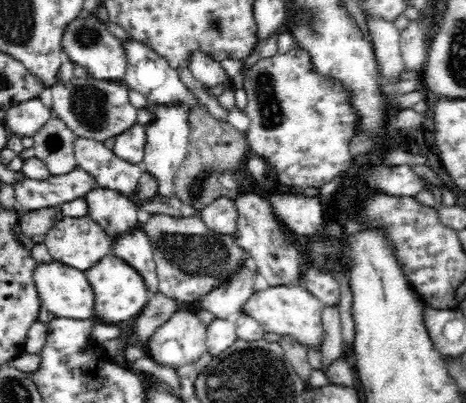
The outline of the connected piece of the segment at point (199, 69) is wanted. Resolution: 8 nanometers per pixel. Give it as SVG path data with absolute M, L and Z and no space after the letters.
M200 52L193 54L189 69L196 80L204 83L204 87L213 88L223 85L226 88L234 89L234 82L221 63L206 54L200 54Z

